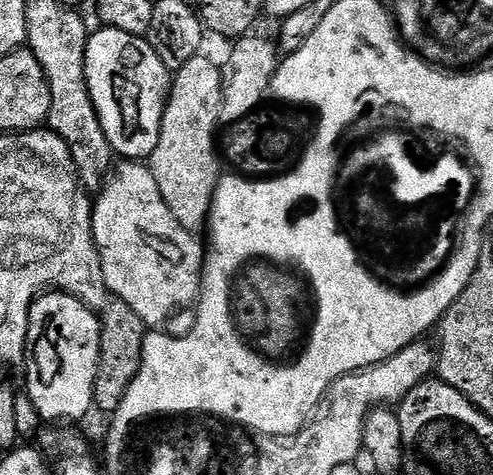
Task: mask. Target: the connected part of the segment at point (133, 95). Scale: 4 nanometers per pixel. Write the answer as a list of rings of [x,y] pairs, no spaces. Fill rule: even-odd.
[[[98,28],[86,39],[86,83],[111,151],[122,160],[146,160],[160,140],[160,124],[170,93],[171,71],[156,56],[145,37],[109,28]]]

